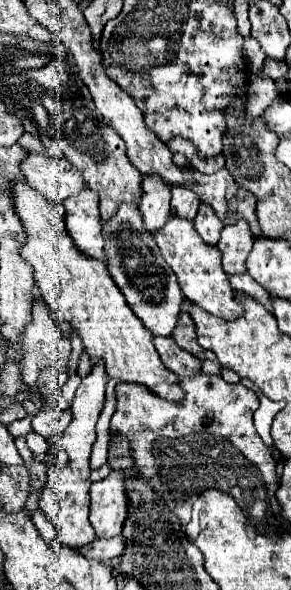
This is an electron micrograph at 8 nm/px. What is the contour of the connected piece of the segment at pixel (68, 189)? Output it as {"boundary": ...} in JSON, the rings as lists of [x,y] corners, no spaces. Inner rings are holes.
{"boundary":[[[28,151],[26,161],[22,161],[22,173],[30,187],[56,205],[64,203],[66,197],[82,191],[86,185],[82,173],[78,173],[64,155],[52,157],[48,153]]]}

